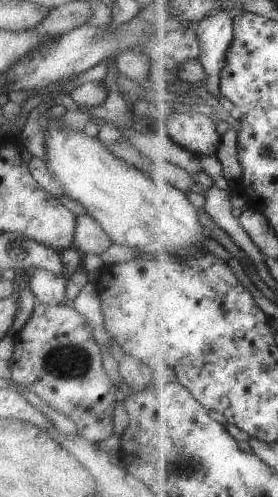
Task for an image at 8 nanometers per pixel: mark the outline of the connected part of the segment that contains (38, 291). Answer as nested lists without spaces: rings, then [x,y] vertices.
[[[36,269],[27,284],[37,302],[46,305],[60,305],[61,303],[65,304],[67,300],[65,291],[67,281],[64,274]]]

